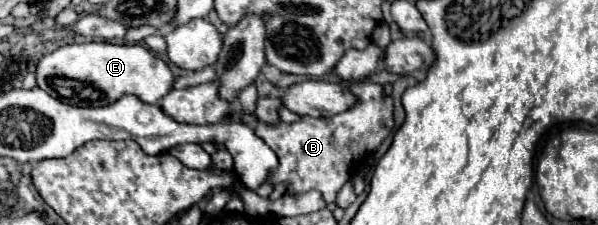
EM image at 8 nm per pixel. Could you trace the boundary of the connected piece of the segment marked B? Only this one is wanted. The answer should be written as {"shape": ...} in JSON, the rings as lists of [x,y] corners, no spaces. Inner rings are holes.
{"shape":[[[359,82],[347,86],[357,96],[357,106],[333,118],[309,118],[303,116],[301,122],[277,126],[257,124],[255,134],[263,138],[267,146],[271,146],[279,156],[279,168],[269,176],[269,184],[279,184],[283,180],[289,182],[287,192],[307,192],[319,190],[325,202],[335,202],[341,186],[351,178],[351,170],[357,162],[365,160],[391,132],[393,128],[393,102],[389,96],[383,96],[383,88],[379,84]],[[341,168],[347,172],[341,174]],[[339,170],[339,174],[335,174]]]}

